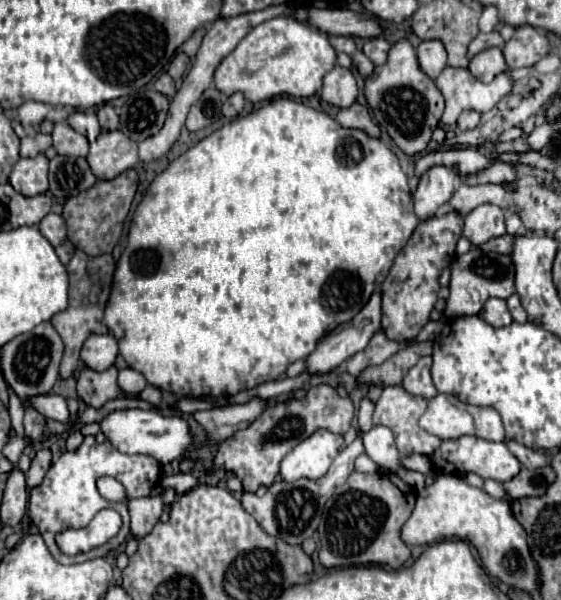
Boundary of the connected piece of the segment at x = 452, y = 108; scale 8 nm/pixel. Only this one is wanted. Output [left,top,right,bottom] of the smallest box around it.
[435,67,513,125]

